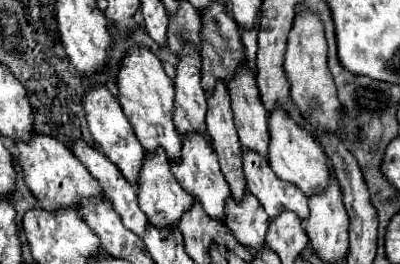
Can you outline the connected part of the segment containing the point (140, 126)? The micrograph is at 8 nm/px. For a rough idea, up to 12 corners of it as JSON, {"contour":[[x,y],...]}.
{"contour":[[134,47],[118,67],[124,115],[146,153],[178,163],[174,83]]}

